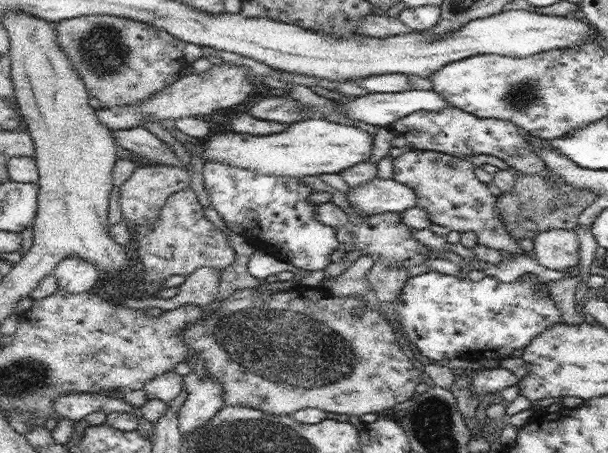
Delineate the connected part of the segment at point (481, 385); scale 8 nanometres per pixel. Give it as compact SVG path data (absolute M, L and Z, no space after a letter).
M501 365L497 369L487 369L487 371L475 369L471 393L475 399L481 401L485 397L485 393L497 393L499 395L505 387L511 387L517 383L519 383L519 377Z

